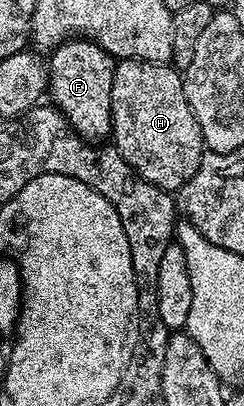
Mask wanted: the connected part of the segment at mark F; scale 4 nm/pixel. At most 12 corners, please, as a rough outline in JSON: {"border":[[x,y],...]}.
{"border":[[70,37],[47,59],[52,106],[86,141],[110,138],[117,63]]}

